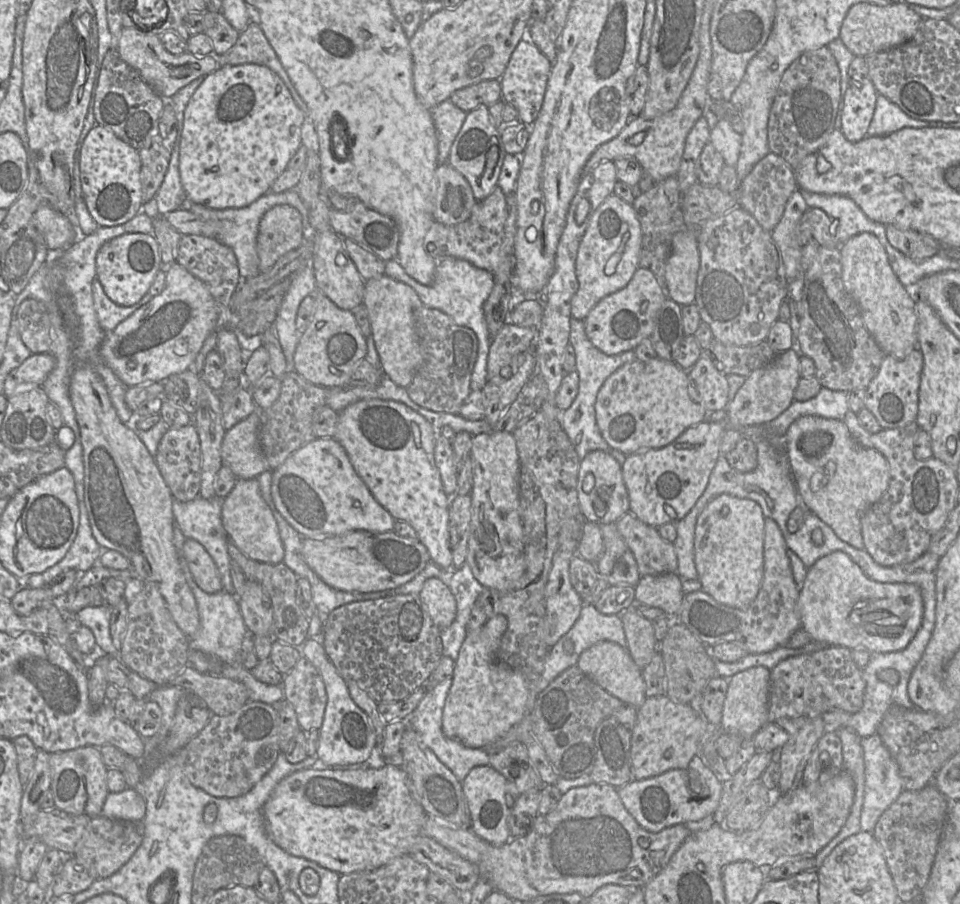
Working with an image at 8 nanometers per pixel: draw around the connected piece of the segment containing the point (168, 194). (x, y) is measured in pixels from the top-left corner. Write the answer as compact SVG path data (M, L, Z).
M177 134L164 180L154 197L160 216L181 208L183 201L186 199L179 174L180 138Z

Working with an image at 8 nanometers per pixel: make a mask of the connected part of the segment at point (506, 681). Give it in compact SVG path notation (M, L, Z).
M497 614L481 628L468 632L459 650L458 658L455 660L452 684L442 713L442 731L447 738L458 741L469 748L486 747L505 735L525 714L528 689L524 677L518 671L500 662L496 657L507 626L506 617Z

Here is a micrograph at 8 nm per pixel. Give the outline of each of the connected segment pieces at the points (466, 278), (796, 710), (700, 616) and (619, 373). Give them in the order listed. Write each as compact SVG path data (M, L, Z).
M442 257L437 260L432 284L422 285L405 273L397 259L385 262L385 275L411 287L423 306L442 311L455 324L471 329L478 341L476 362L472 371L471 391L482 390L487 382L487 359L491 340L483 313L483 304L489 297L493 286L493 275L471 263L453 257Z
M828 646L813 653L788 657L771 670L769 689L769 721L782 717L821 715L826 710L843 710L848 713L858 712L864 702L866 683L862 670L852 659L852 650L847 647Z
M771 518L765 519L764 539L764 577L761 588L754 601L746 609L723 605L702 590L685 594L676 620L685 625L706 646L713 647L724 642L740 643L748 654L770 652L779 646L787 646L791 635L801 628L799 612L800 589L797 587L787 544L778 524Z
M655 357L653 359L642 361L639 359L635 359L632 362L626 363L616 369L604 382L602 387L600 388L596 403L595 403L595 415L596 422L599 427L599 430L606 440L606 442L613 448L618 449L619 451L625 453L626 455L635 453L637 451L641 451L648 448L661 448L670 443L672 443L677 437L679 437L686 429L689 427L696 425L702 421L708 419L707 410L695 399L690 396L690 386L687 370L679 367L673 360L665 360L659 357Z

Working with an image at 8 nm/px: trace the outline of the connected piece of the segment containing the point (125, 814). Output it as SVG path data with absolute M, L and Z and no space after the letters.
M126 788L121 792L109 792L101 815L110 819L127 821L144 820L146 802L140 790Z

